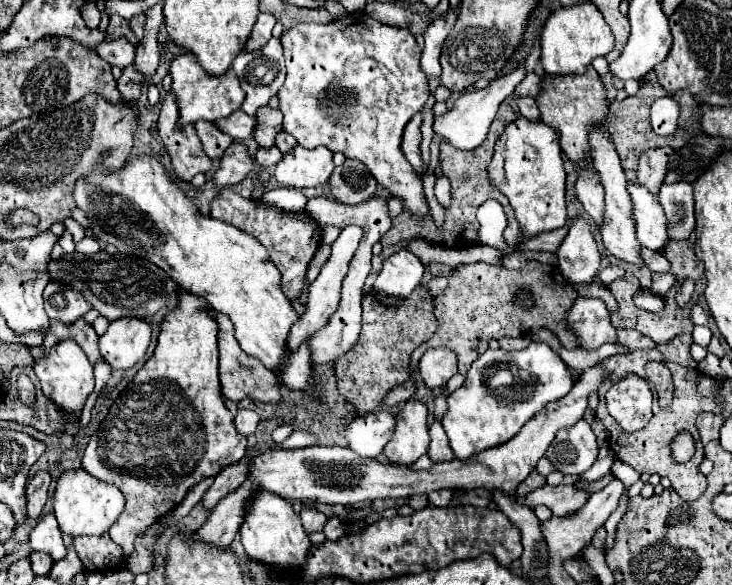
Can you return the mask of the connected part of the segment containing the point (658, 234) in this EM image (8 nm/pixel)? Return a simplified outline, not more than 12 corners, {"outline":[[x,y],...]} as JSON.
{"outline":[[639,183],[627,189],[641,245],[661,251],[669,239],[661,203]]}

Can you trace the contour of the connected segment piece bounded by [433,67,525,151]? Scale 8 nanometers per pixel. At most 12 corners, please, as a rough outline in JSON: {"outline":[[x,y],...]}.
{"outline":[[519,67],[487,89],[461,93],[435,117],[433,133],[469,151],[487,137],[505,97],[525,79]]}

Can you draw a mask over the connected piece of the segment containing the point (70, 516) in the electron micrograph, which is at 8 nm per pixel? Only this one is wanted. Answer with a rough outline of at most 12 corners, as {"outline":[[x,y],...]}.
{"outline":[[63,473],[53,501],[61,531],[107,533],[123,513],[115,485]]}

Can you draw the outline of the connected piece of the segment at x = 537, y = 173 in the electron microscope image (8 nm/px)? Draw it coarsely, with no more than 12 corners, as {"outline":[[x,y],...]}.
{"outline":[[543,121],[495,143],[489,183],[525,241],[567,223],[565,169]]}

